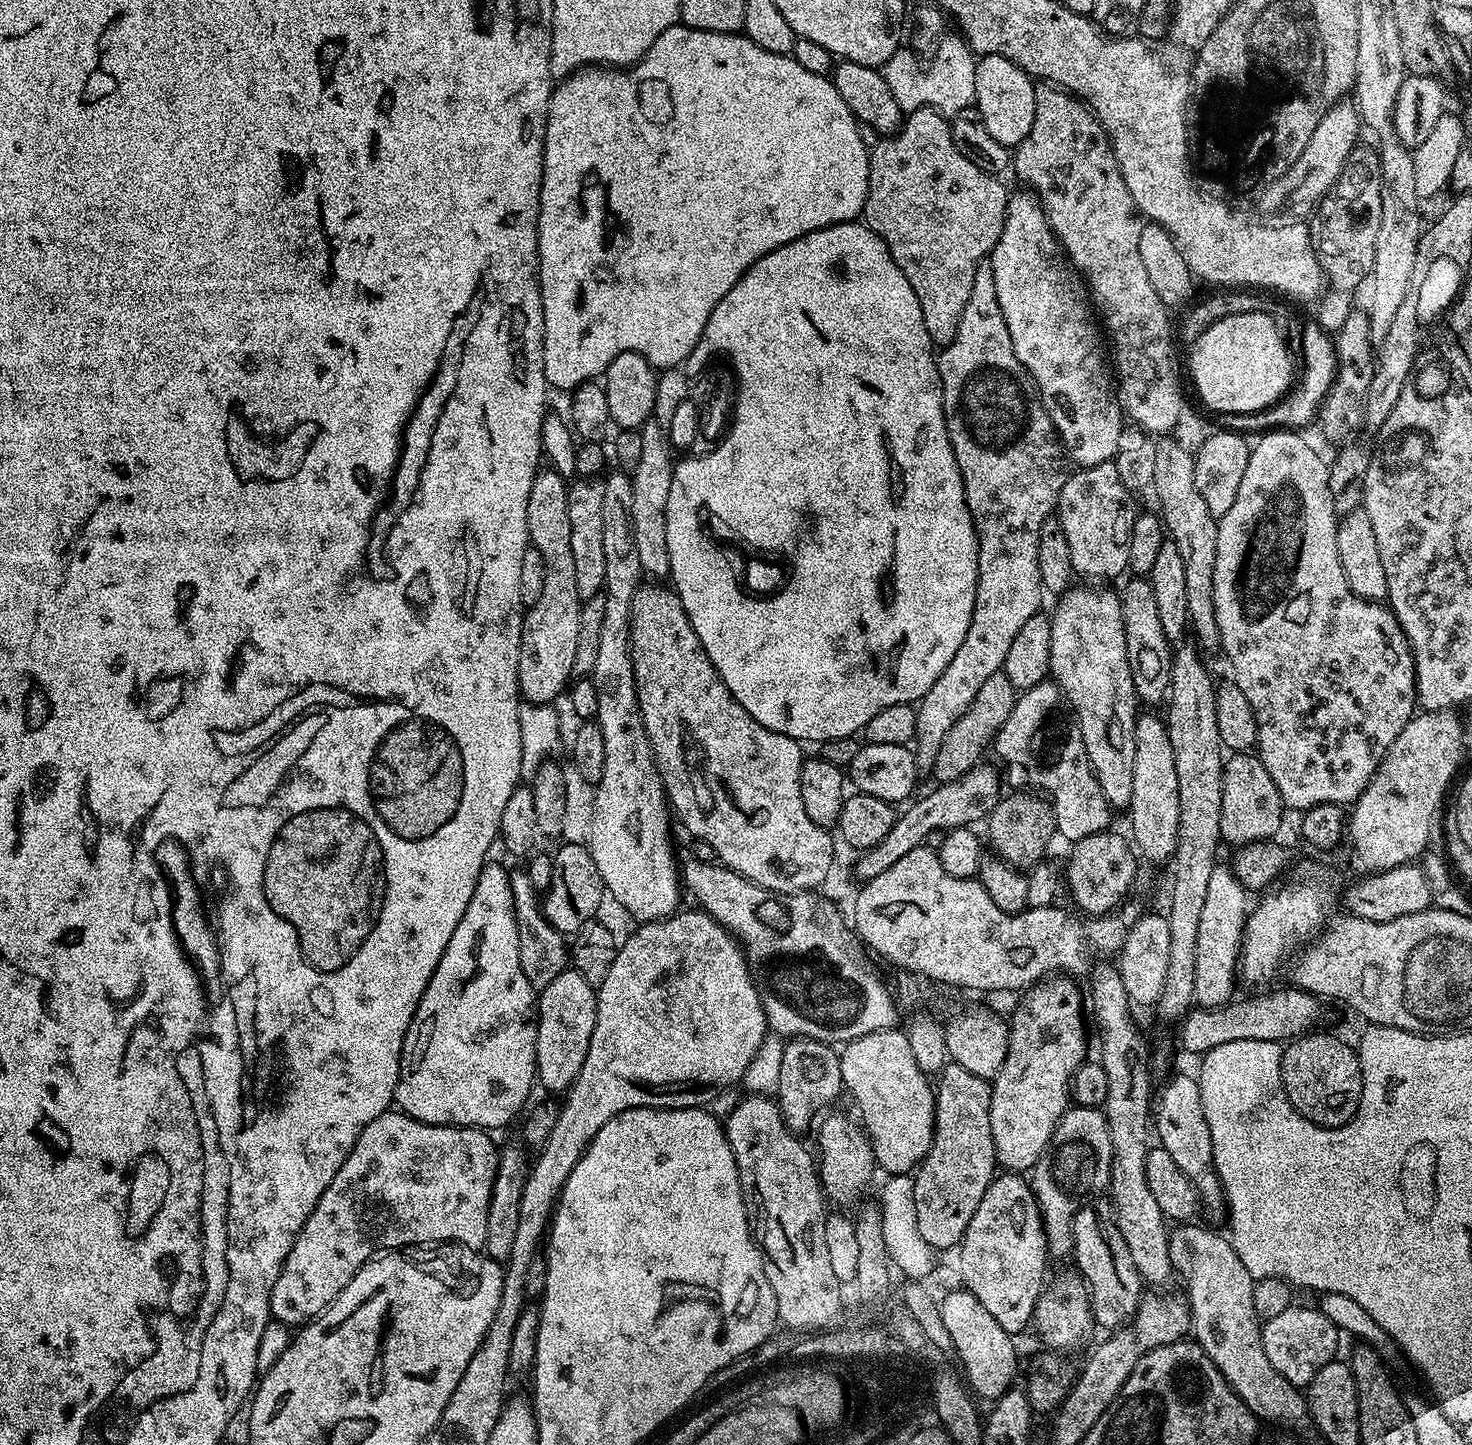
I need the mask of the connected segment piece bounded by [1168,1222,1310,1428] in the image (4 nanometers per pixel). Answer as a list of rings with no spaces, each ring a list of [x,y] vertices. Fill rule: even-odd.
[[[1184,1222],[1169,1231],[1168,1245],[1172,1271],[1178,1278],[1180,1275],[1180,1280],[1184,1283],[1182,1292],[1192,1315],[1191,1335],[1210,1358],[1210,1362],[1214,1362],[1214,1366],[1223,1374],[1224,1380],[1236,1392],[1238,1399],[1251,1410],[1253,1416],[1260,1418],[1264,1415],[1272,1424],[1285,1424],[1288,1428],[1309,1427],[1305,1393],[1297,1385],[1282,1378],[1282,1374],[1278,1374],[1278,1370],[1270,1366],[1270,1358],[1266,1358],[1266,1350],[1260,1337],[1262,1321],[1254,1310],[1256,1285],[1246,1266],[1242,1266],[1242,1258],[1238,1258],[1231,1239],[1227,1235],[1219,1236],[1208,1228],[1199,1228],[1196,1222]]]

